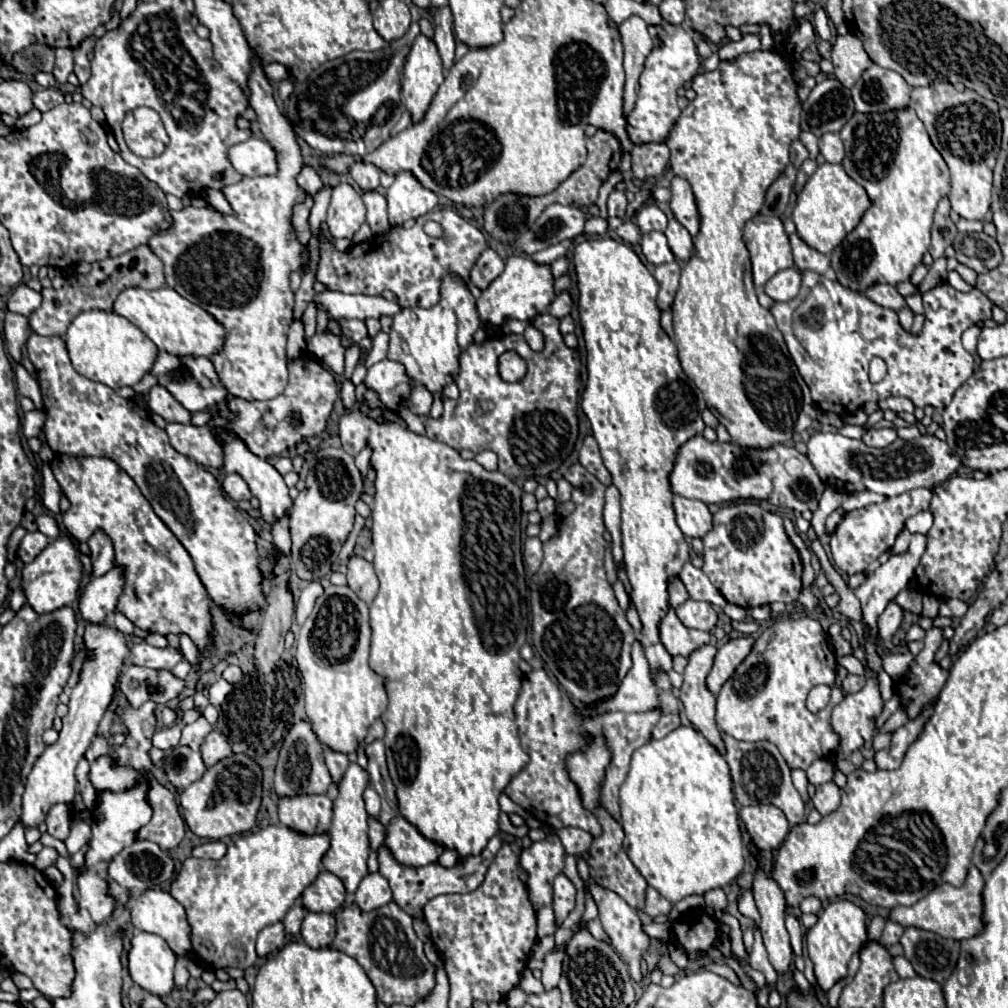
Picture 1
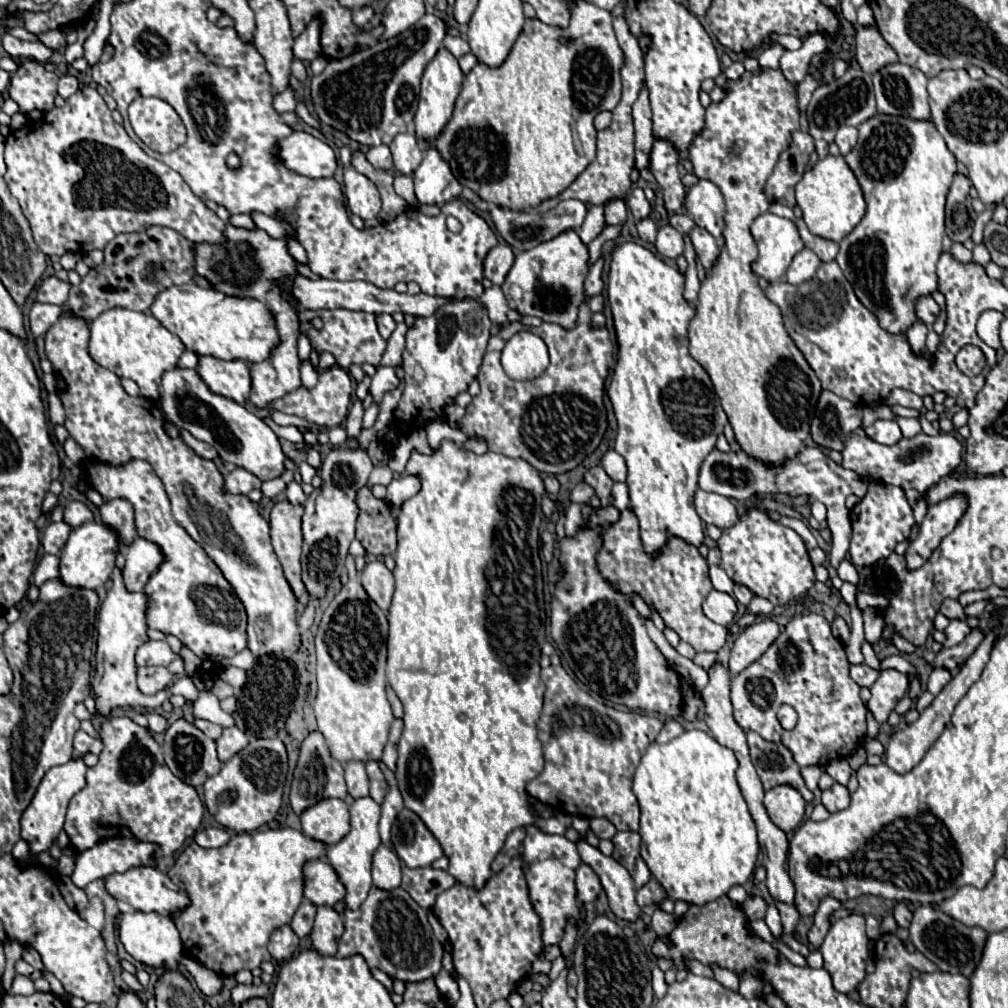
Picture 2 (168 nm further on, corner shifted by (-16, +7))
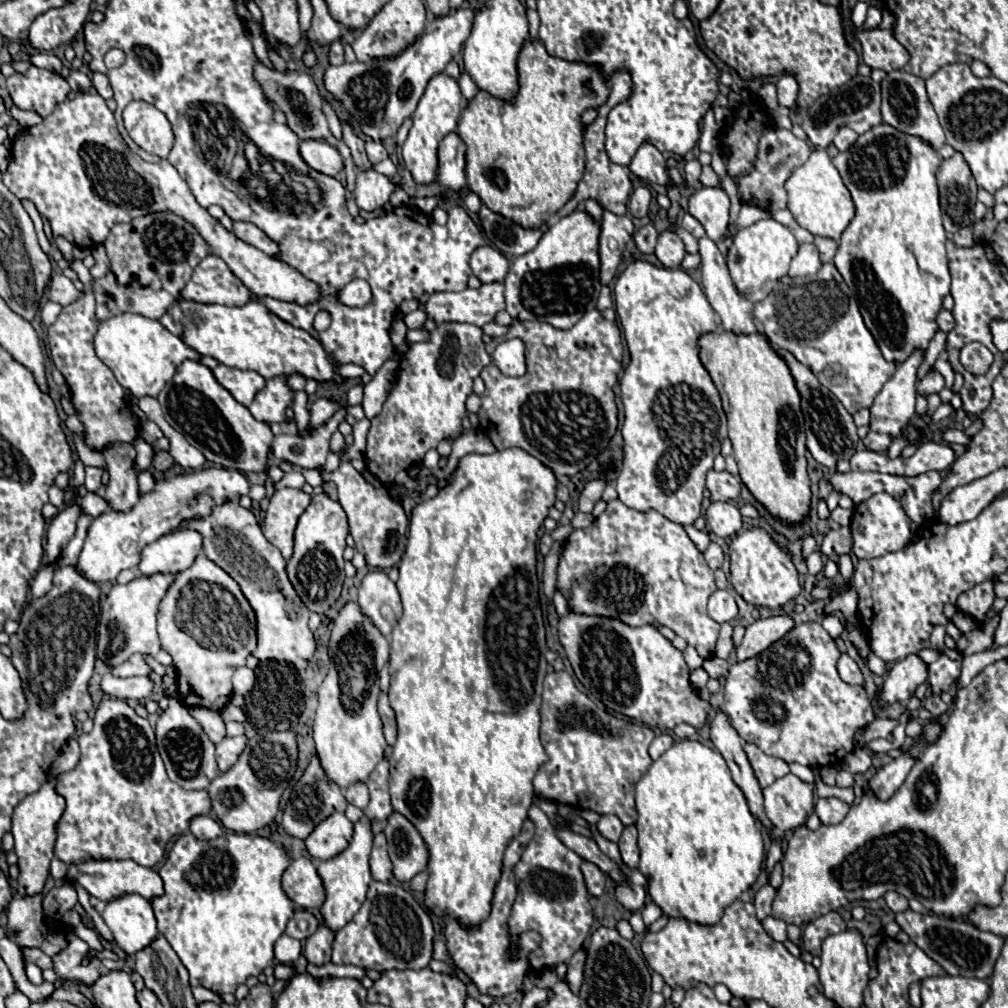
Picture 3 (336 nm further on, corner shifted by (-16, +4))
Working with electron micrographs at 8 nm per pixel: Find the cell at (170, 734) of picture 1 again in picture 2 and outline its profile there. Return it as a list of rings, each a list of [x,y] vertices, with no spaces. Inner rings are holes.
[[[148,712],[148,728],[152,732],[164,732],[168,728],[168,722],[164,716],[160,716],[158,712]]]

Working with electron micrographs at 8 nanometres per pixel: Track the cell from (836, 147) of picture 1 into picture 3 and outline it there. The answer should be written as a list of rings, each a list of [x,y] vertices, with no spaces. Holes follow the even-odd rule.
[[[842,127],[834,137],[834,145],[838,147],[838,151],[846,151],[856,139],[858,139],[858,133],[854,133],[850,127]]]

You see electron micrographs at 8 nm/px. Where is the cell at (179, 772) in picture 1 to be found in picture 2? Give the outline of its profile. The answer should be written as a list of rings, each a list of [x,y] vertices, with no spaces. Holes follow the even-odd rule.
[[[178,718],[174,720],[166,732],[164,732],[164,742],[162,742],[162,752],[164,752],[164,760],[168,764],[168,768],[172,770],[174,776],[178,776],[184,784],[200,790],[202,784],[220,772],[222,762],[216,756],[216,742],[212,738],[208,738],[202,730],[198,730],[192,722],[188,722],[186,718]]]

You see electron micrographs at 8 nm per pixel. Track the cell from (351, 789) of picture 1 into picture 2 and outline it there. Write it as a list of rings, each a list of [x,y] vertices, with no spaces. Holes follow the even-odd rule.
[[[360,798],[360,800],[356,800],[350,806],[350,832],[336,846],[330,846],[326,850],[326,858],[328,858],[330,866],[336,870],[340,882],[344,884],[344,890],[346,890],[344,908],[346,910],[360,908],[360,904],[368,896],[368,890],[372,888],[372,876],[370,876],[372,854],[380,846],[378,820],[380,820],[380,806],[372,798]]]

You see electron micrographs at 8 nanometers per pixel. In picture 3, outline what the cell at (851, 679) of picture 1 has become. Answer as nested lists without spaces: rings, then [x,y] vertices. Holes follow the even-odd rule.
[[[842,653],[840,661],[838,661],[838,673],[840,673],[842,681],[846,681],[850,685],[864,685],[864,675],[862,675],[860,667],[846,653]]]

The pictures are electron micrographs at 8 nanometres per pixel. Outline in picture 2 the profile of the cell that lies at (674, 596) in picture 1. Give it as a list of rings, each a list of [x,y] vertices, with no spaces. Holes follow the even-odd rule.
[[[632,508],[620,512],[618,522],[602,528],[602,546],[596,554],[598,570],[620,594],[640,596],[648,606],[656,608],[664,624],[672,628],[696,652],[718,652],[726,644],[726,628],[708,620],[702,612],[702,602],[712,590],[706,558],[696,546],[672,536],[660,550],[648,554],[640,540],[638,520]]]

